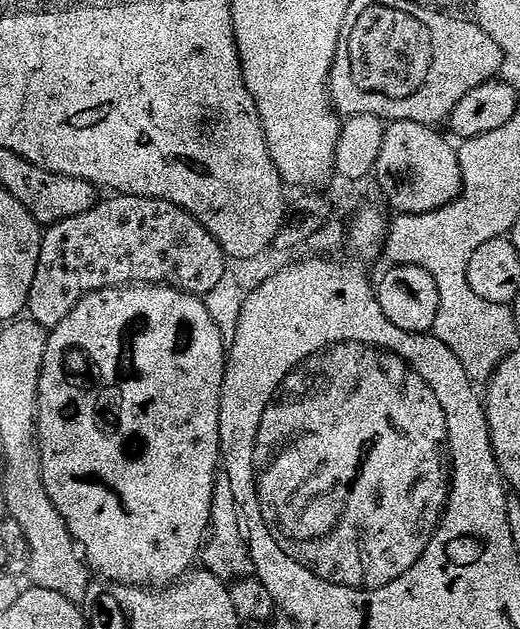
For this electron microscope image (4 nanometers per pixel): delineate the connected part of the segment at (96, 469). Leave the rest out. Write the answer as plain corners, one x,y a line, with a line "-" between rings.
123,285
93,291
78,302
60,325
53,327
49,336
38,386
38,446
42,448
44,489
52,505
56,505
95,576
103,575
114,585
151,589
181,580
195,566
210,529
214,480
220,474
220,397
226,380
227,340
222,338
199,296
165,285

